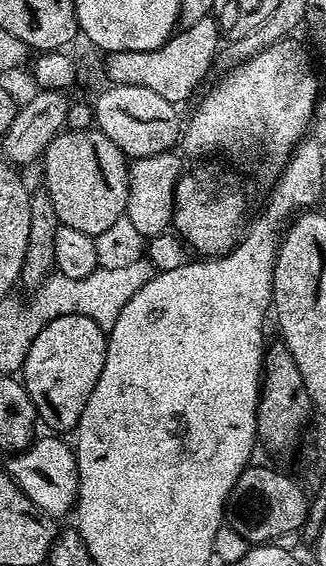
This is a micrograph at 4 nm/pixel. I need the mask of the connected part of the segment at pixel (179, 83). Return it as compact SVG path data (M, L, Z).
M209 17L177 30L158 49L153 51L114 51L107 56L104 71L108 74L107 82L112 85L142 85L166 101L183 105L208 75L212 63L217 62L222 46L220 26L215 18Z

